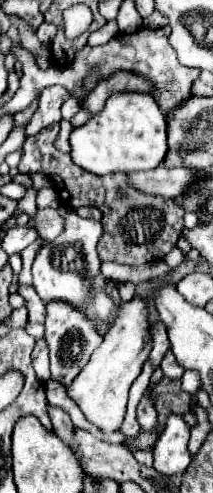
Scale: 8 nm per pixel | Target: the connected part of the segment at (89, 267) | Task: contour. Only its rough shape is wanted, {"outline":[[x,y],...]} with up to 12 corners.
{"outline":[[78,217],[32,265],[44,303],[64,301],[112,327],[96,243],[102,225]]}

